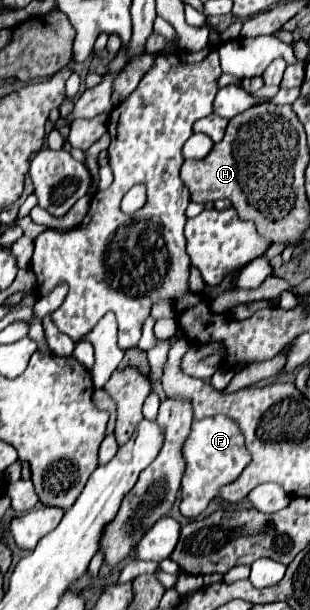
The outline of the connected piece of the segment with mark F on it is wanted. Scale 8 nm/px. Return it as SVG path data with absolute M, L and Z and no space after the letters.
M229 416L193 420L191 432L183 444L183 458L185 458L185 472L181 478L179 510L185 518L197 518L199 514L203 514L209 502L219 498L221 488L225 484L235 482L251 462L251 454L245 448L243 434Z

